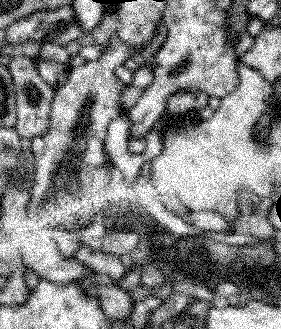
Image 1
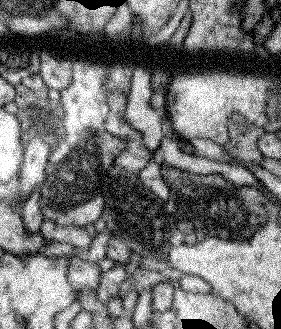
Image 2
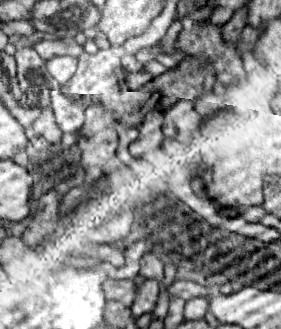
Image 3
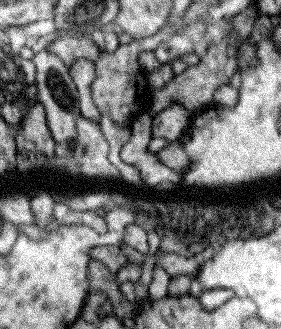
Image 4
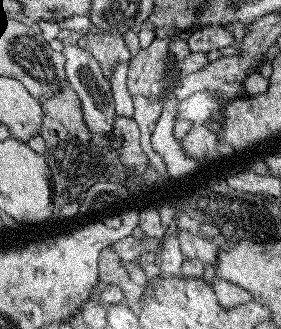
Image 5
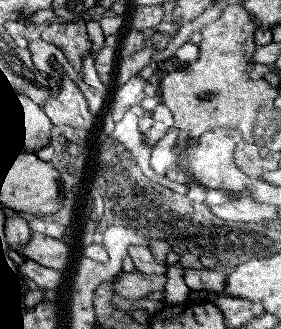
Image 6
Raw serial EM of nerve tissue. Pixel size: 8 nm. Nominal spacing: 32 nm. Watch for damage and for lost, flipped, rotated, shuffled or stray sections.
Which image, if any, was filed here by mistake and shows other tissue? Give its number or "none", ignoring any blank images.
none

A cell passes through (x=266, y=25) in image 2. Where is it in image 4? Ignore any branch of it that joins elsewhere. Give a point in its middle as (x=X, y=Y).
(x=262, y=27)

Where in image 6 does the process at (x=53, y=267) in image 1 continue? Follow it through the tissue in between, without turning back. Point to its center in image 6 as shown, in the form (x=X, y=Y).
(x=55, y=253)

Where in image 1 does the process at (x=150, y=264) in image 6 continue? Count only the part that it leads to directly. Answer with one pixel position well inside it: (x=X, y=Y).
(x=151, y=277)

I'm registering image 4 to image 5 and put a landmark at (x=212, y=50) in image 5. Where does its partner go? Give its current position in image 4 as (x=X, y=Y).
(x=180, y=60)

